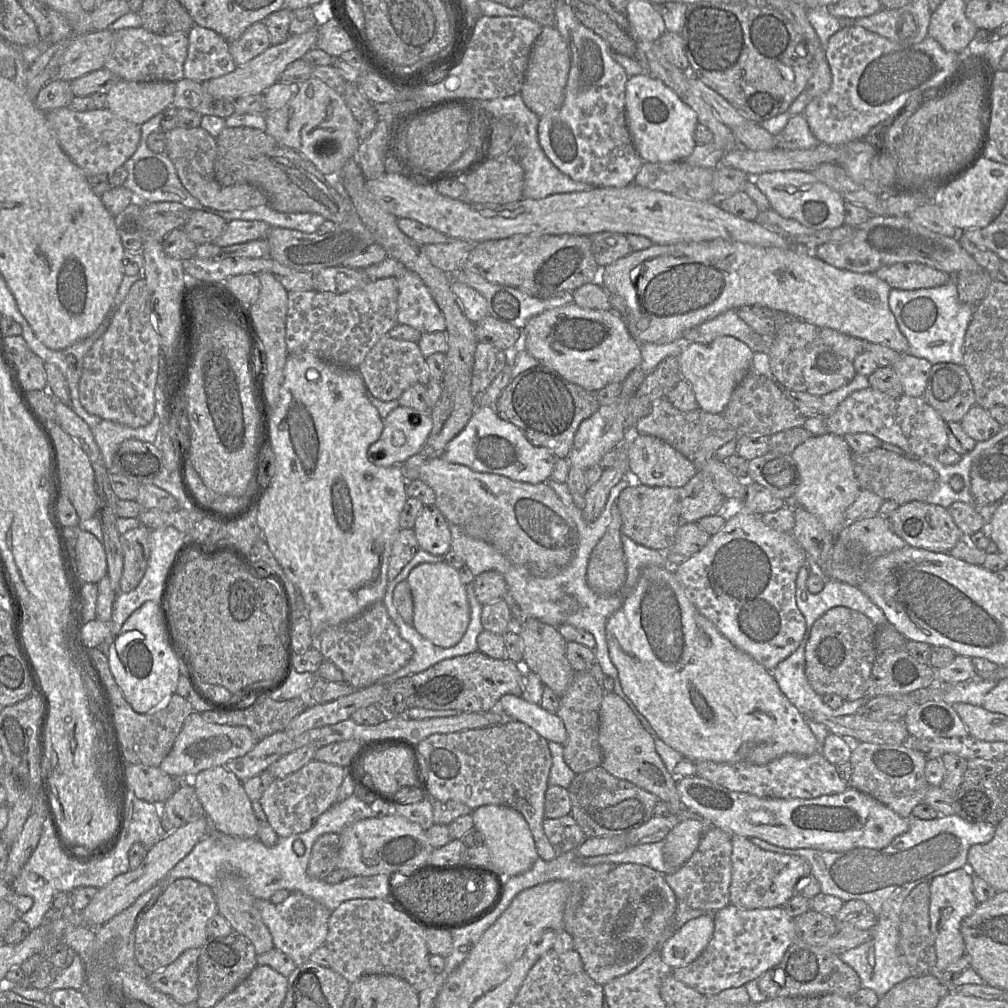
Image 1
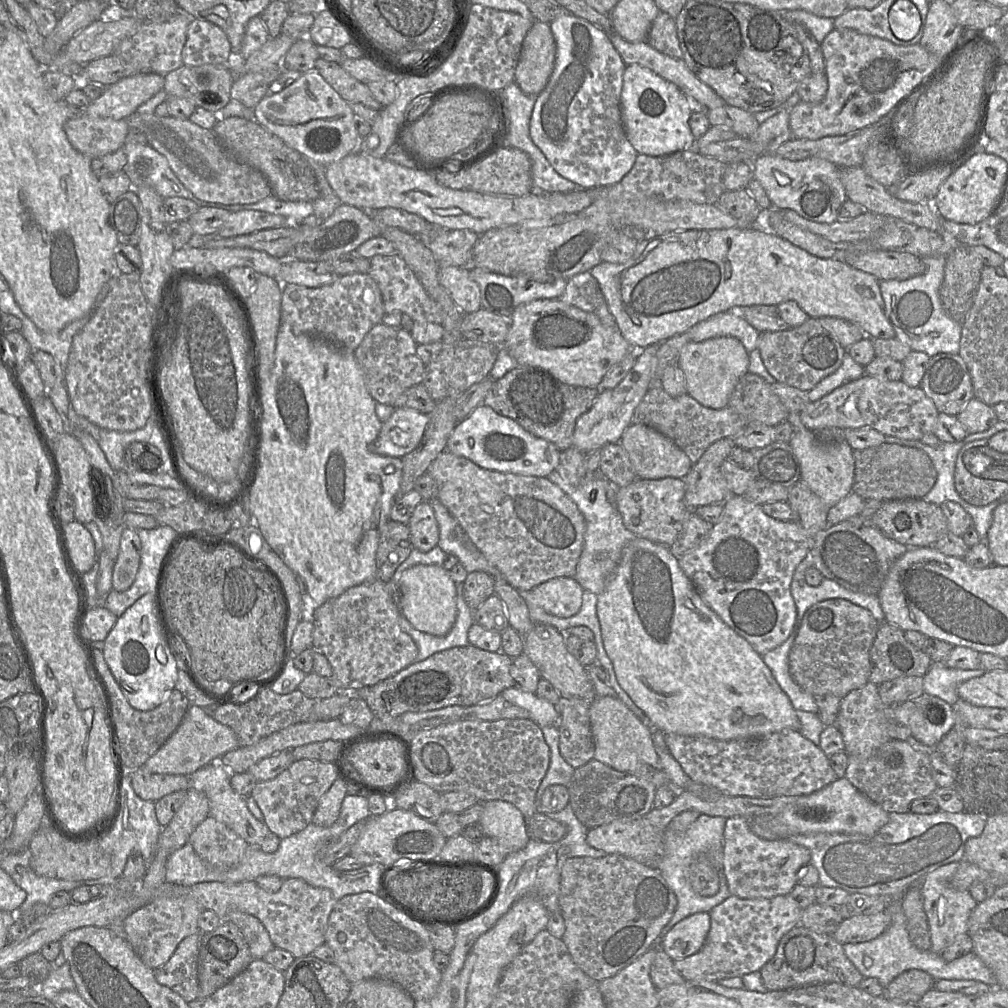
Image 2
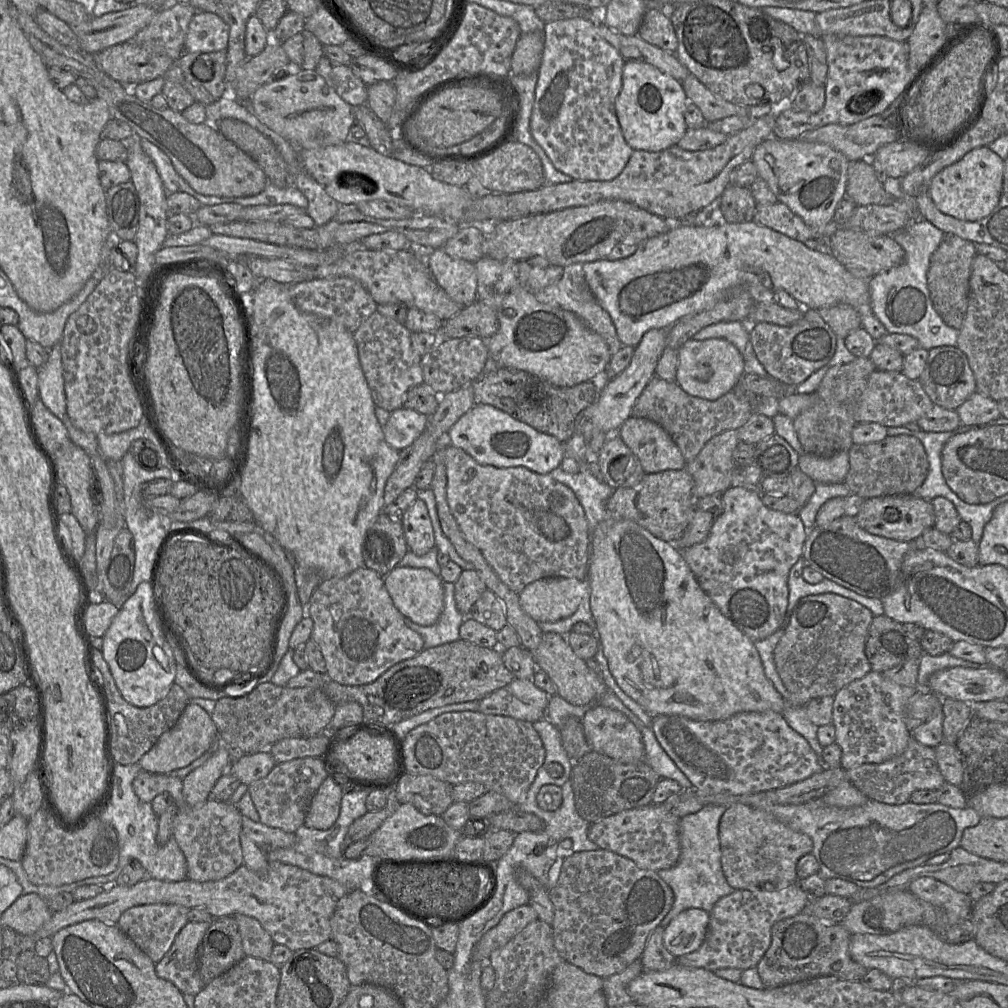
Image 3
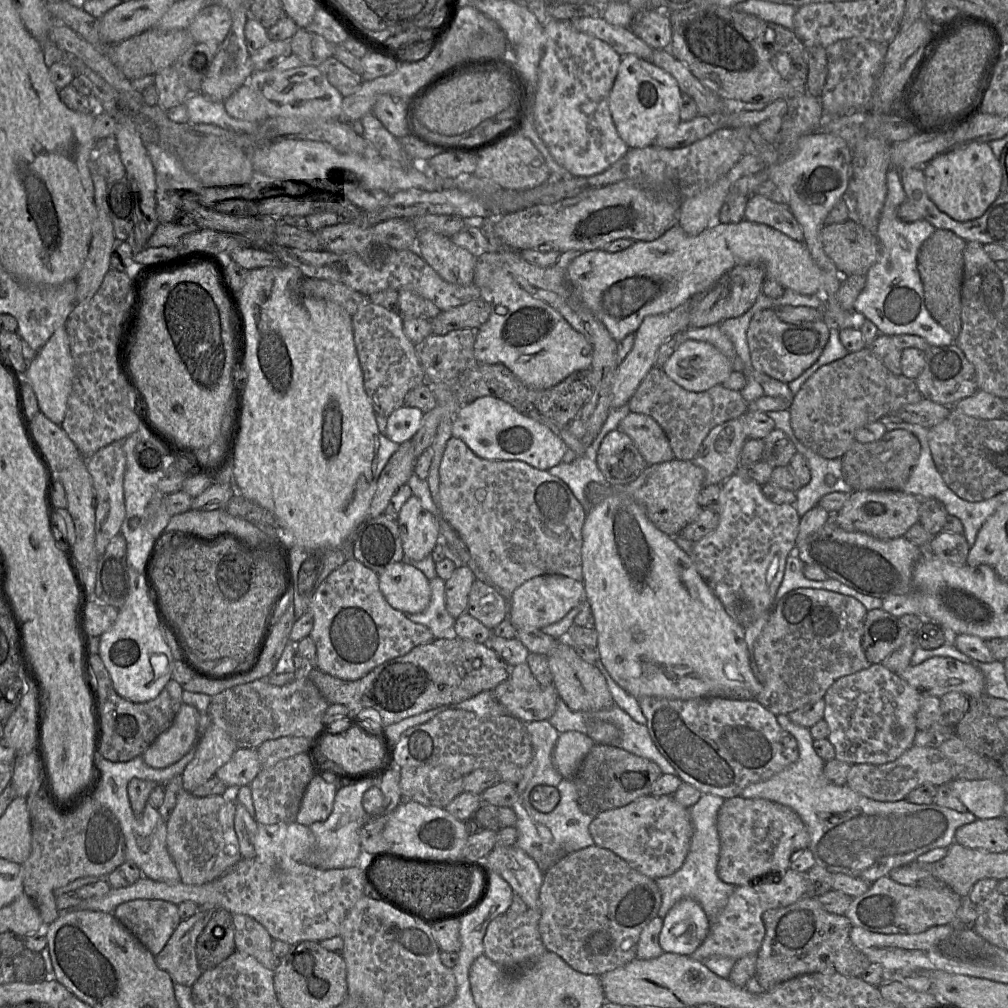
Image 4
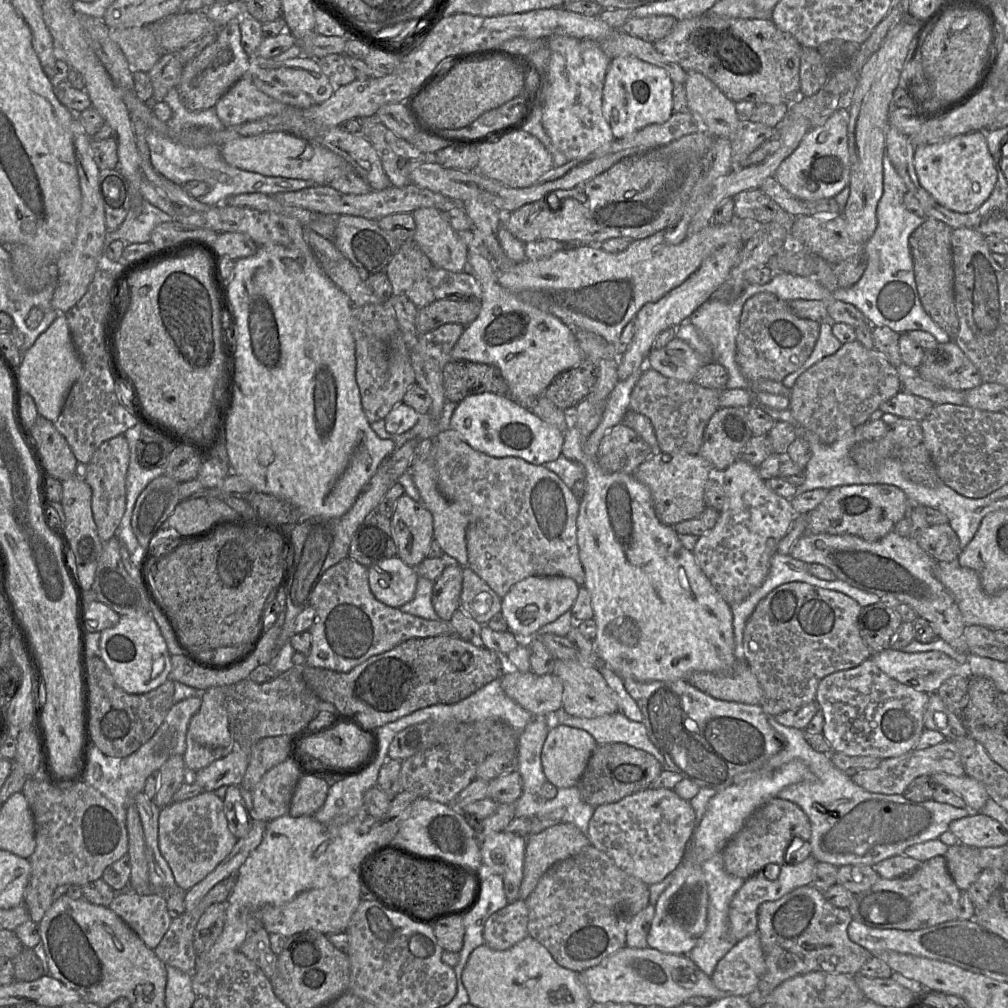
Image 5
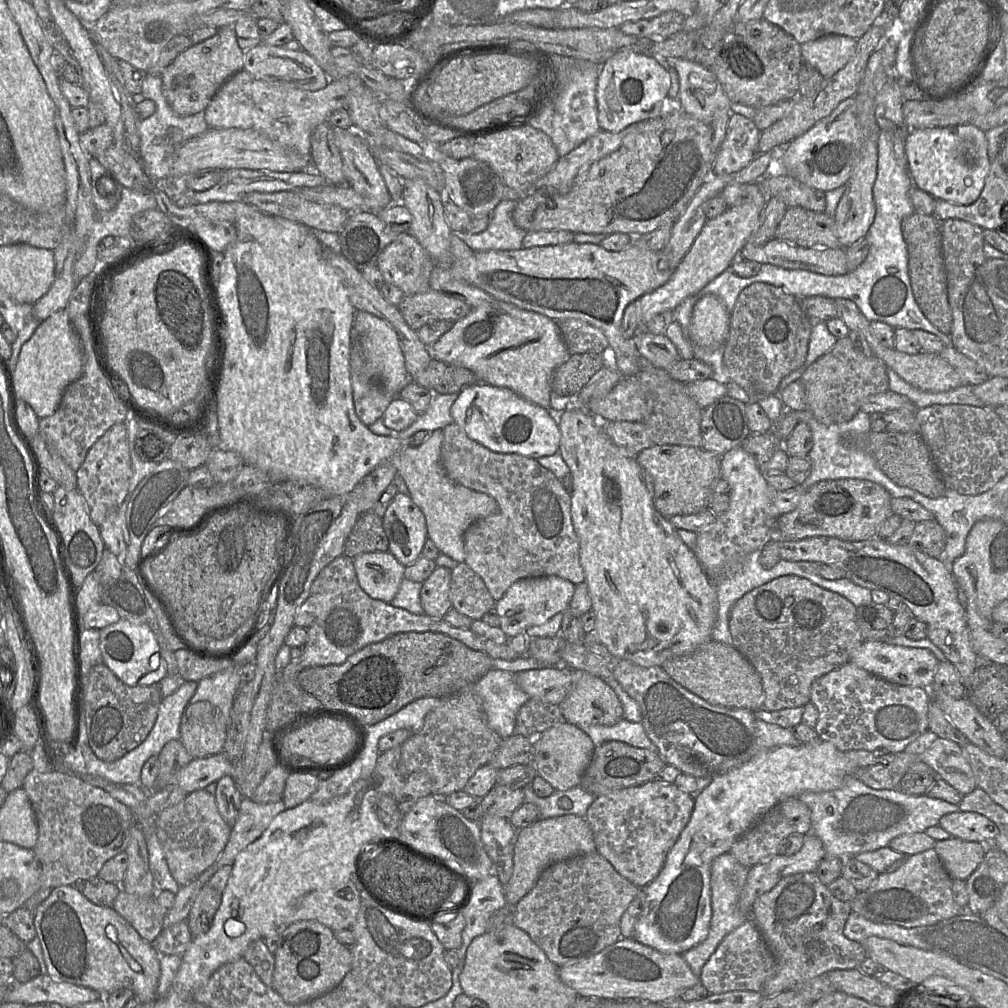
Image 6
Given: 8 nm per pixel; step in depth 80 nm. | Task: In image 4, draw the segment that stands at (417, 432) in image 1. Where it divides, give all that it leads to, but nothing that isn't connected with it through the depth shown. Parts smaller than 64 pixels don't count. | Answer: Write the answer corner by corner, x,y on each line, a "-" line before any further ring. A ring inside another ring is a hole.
403,405
387,417
385,436
399,445
410,441
422,426
423,419
420,409

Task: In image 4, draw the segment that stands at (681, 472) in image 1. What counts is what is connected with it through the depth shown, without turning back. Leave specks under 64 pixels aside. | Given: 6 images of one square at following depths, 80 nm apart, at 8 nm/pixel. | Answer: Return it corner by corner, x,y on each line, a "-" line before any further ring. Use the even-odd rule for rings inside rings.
630,411
618,428
633,440
647,465
675,458
665,432
651,416

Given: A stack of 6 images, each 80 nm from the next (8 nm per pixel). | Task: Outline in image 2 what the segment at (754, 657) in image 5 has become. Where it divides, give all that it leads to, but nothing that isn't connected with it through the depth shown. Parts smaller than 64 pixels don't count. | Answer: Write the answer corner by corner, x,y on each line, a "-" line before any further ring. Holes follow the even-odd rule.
827,599
813,604
795,624
797,634
788,655
792,679
803,691
813,696
830,694
842,699
849,692
862,688
869,679
869,652
879,624
868,610
845,599

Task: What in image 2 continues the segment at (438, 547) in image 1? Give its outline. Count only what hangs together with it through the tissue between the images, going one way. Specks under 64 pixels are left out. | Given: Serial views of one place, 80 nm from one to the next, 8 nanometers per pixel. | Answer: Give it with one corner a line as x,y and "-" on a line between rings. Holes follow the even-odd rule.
428,502
416,506
407,526
415,549
429,552
438,545
439,526

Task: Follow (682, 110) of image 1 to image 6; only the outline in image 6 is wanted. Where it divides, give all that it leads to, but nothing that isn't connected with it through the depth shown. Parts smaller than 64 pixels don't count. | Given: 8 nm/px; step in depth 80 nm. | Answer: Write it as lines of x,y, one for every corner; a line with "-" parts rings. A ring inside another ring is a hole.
629,50
616,53
601,65
597,81
596,100
601,130
619,133
631,124
670,113
679,106
679,101
669,98
670,84
667,69
655,58

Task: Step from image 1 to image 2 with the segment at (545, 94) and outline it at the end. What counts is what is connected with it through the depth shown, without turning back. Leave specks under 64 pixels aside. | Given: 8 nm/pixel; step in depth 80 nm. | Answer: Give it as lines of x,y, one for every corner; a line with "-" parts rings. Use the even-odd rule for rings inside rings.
535,21
526,34
515,71
515,82
528,95
537,97
546,87
556,59
556,42
550,24

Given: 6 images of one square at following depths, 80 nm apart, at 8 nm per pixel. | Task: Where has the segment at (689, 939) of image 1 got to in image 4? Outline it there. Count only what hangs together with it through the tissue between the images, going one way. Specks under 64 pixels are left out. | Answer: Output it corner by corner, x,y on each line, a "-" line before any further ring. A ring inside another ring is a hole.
683,898
663,919
659,944
664,952
691,955
704,941
710,921
699,903

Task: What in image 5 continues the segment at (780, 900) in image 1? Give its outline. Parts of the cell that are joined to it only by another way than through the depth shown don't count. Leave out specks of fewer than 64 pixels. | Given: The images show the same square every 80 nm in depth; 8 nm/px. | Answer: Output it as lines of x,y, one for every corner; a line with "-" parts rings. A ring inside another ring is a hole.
773,798
756,809
726,844
722,851
724,869
728,874
746,880
769,864
786,863
789,844
797,838
807,842
810,837
811,824
805,812
793,802

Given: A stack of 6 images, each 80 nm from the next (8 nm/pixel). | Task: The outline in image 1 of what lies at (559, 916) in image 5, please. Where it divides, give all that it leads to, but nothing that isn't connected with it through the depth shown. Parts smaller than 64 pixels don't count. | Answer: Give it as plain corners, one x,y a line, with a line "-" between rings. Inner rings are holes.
624,863
612,864
612,868
608,873
596,879
595,881
578,882
579,885
570,885
571,894
569,895
565,911
564,911
564,930
566,930
573,939
573,949
580,955
583,967
587,974
598,984
602,986
610,982
614,978
629,973
643,960
650,955
654,950
659,949
661,940
665,934
667,927
674,921
674,916
677,907
677,897
671,887
666,882
665,876
660,872
641,864

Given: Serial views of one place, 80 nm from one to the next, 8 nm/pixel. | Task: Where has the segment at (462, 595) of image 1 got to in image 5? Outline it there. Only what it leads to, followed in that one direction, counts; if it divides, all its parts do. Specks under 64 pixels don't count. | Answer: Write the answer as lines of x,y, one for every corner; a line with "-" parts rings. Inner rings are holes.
399,557
381,560
367,569
370,590
378,601
399,608
414,598
419,575

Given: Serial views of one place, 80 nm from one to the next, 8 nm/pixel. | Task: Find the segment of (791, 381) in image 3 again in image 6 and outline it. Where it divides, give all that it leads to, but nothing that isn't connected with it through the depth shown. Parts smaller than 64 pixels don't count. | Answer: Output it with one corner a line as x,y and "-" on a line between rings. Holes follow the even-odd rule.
761,282
745,287
729,315
729,334
724,343
723,365
730,381
741,387
751,402
775,394
780,381
804,363
814,322
802,311
799,299
781,288

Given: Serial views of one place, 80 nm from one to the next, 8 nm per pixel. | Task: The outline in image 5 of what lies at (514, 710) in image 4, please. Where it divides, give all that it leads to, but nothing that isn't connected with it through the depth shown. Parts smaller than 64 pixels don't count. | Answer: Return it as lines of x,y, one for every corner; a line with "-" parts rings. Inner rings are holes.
507,670
502,676
501,685
507,696
531,713
534,718
552,717
562,707
563,685
554,673
537,675
532,671

